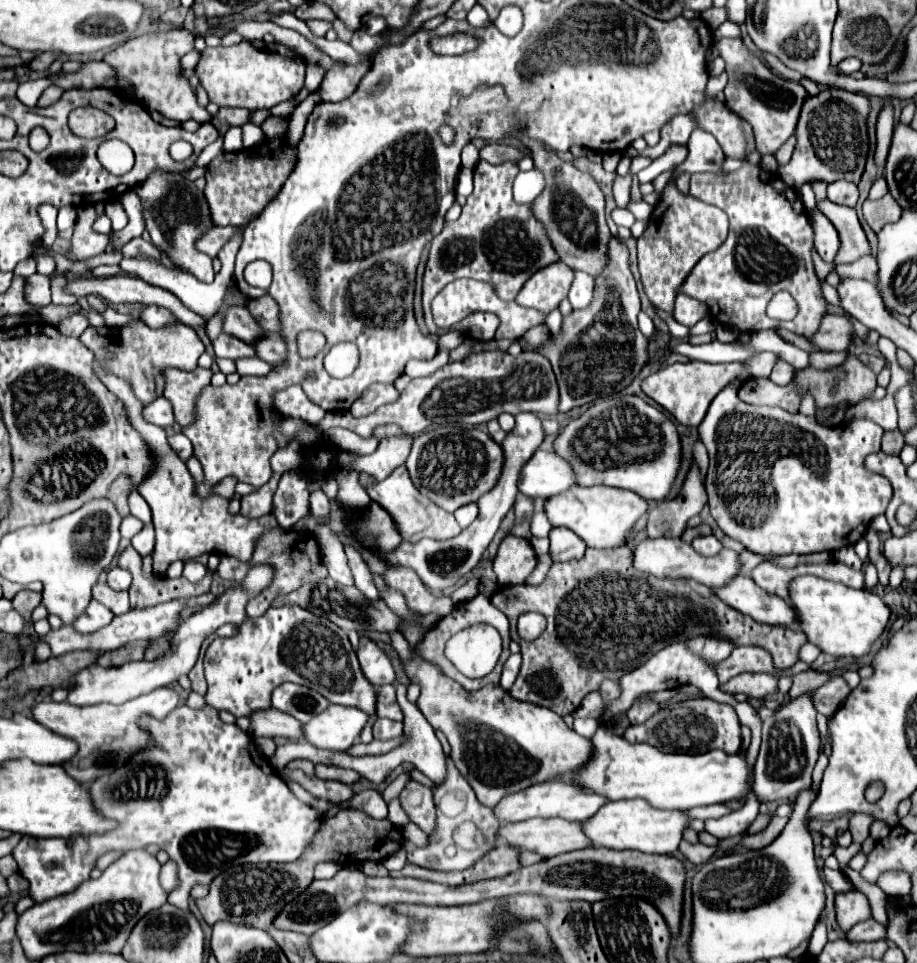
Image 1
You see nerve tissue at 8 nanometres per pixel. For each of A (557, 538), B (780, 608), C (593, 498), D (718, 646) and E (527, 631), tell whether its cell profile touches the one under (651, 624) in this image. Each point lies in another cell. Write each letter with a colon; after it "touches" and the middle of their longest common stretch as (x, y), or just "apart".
A: touches (573, 559)
B: touches (749, 615)
C: touches (607, 548)
D: touches (713, 635)
E: touches (529, 612)

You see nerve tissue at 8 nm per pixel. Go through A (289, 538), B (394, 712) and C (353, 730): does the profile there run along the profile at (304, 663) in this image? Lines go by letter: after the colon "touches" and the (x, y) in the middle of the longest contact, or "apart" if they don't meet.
A: touches (260, 615)
B: touches (376, 700)
C: touches (353, 707)

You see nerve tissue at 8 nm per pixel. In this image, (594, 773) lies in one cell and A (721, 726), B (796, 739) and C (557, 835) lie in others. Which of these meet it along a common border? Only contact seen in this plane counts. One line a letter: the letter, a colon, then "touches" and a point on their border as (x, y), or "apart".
A: touches (678, 753)
B: touches (752, 777)
C: apart

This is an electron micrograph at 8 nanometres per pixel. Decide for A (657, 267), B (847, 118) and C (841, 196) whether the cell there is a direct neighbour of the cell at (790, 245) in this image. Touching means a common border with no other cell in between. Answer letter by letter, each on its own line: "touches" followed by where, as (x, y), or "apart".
A: touches (716, 247)
B: touches (786, 183)
C: apart

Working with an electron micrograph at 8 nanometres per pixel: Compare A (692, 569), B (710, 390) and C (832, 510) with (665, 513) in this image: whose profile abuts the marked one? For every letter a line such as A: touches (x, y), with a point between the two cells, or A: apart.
A: touches (662, 537)
B: apart
C: touches (706, 494)

